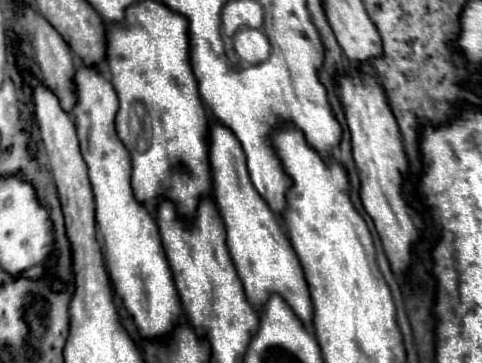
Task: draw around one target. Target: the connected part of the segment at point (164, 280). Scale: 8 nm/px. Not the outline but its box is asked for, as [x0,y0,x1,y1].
[71,66,181,338]

